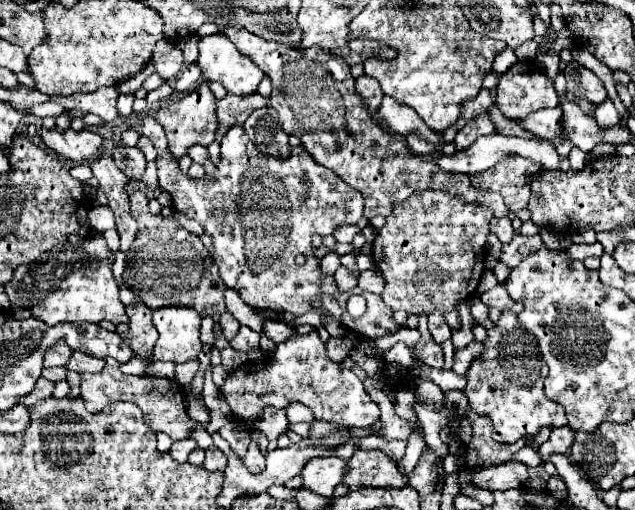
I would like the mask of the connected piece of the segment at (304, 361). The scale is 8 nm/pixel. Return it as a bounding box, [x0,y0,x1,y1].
[222,331,380,427]

